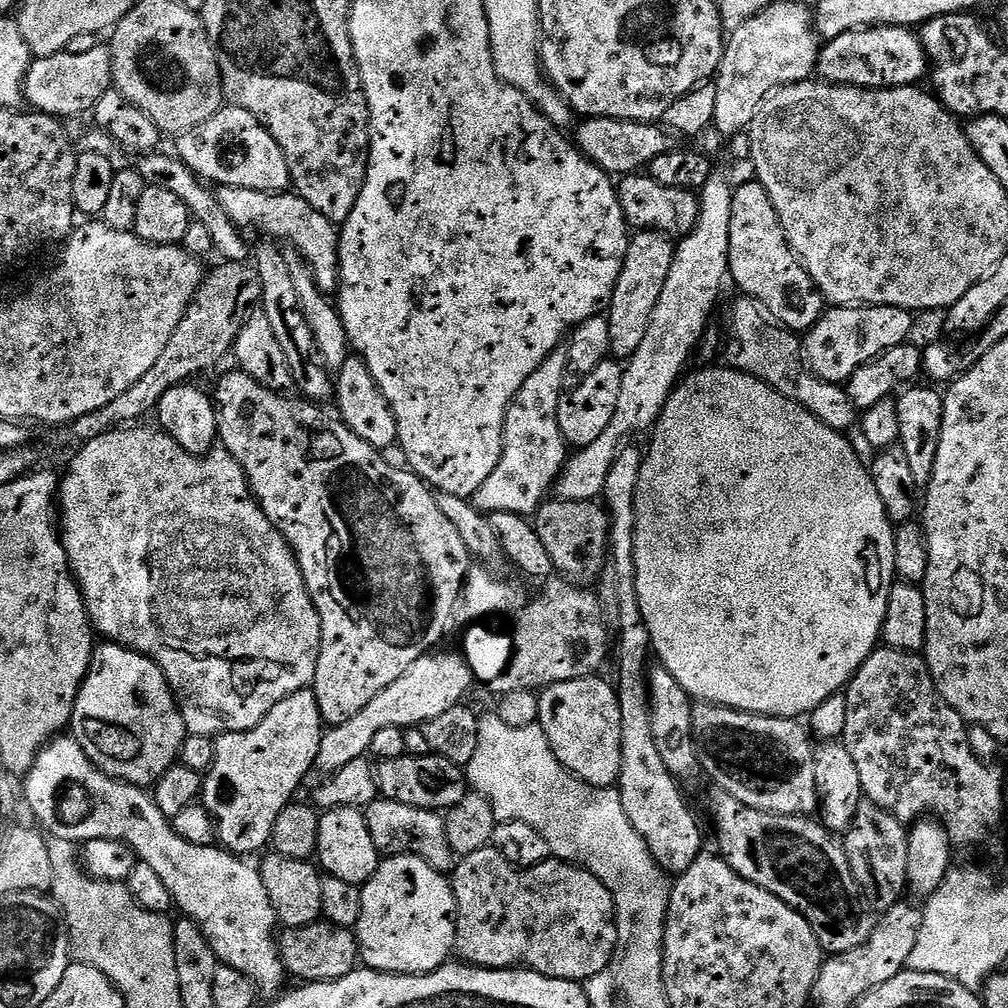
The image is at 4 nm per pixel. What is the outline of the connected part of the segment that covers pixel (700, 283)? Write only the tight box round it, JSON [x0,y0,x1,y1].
[554,174,733,500]

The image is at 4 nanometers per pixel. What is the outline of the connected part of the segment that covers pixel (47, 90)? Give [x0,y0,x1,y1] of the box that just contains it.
[22,46,114,118]

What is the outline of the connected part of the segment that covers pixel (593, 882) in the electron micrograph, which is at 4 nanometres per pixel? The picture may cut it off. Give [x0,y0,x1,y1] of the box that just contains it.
[450,846,618,982]

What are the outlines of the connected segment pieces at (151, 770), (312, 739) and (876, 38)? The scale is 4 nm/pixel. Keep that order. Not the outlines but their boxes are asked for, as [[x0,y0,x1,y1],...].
[[70,642,186,789],[202,688,326,858],[818,28,930,88]]

